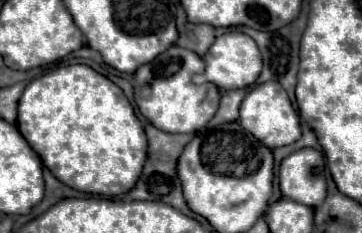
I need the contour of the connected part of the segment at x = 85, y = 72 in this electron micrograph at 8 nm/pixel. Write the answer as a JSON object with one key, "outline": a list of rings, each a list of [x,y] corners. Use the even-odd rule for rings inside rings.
{"outline":[[[86,64],[64,66],[32,80],[18,102],[16,126],[32,150],[42,158],[42,164],[60,182],[80,192],[100,196],[124,194],[134,188],[146,160],[146,134],[124,92]]]}

